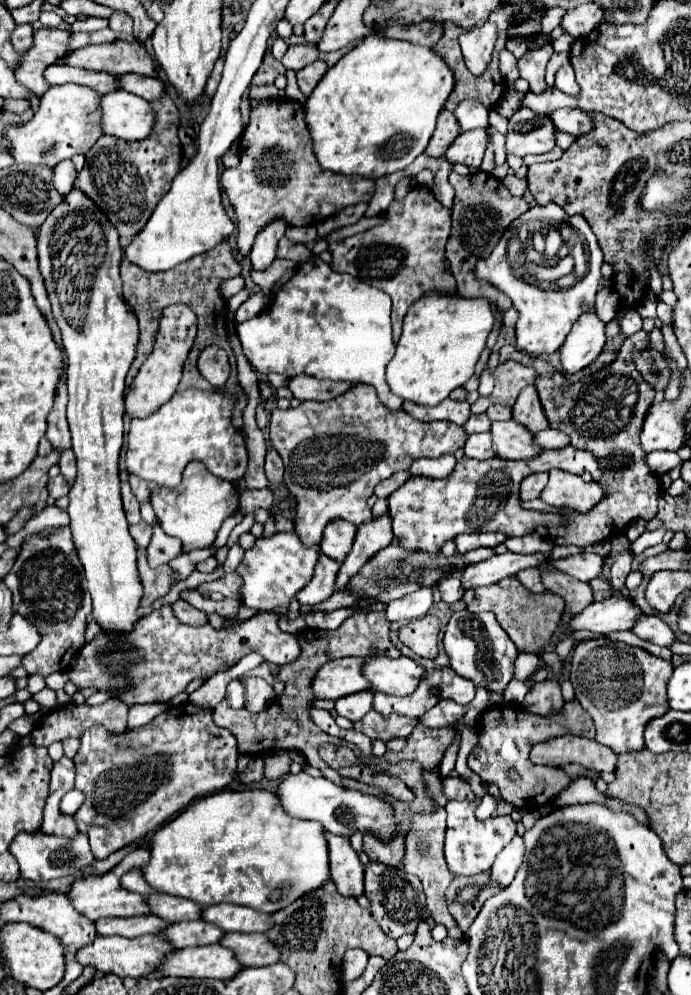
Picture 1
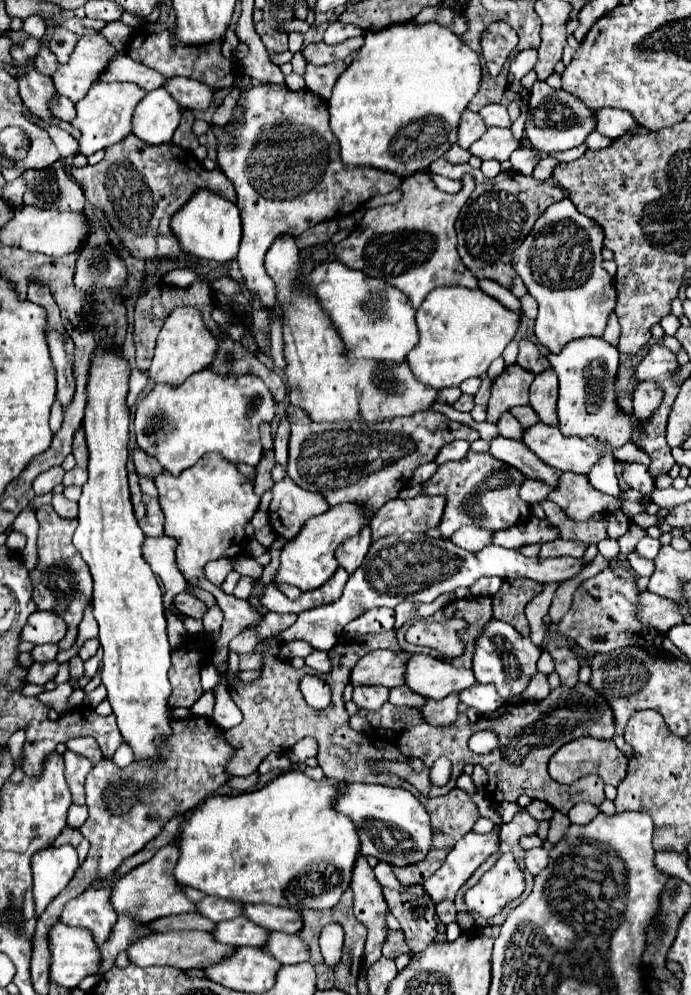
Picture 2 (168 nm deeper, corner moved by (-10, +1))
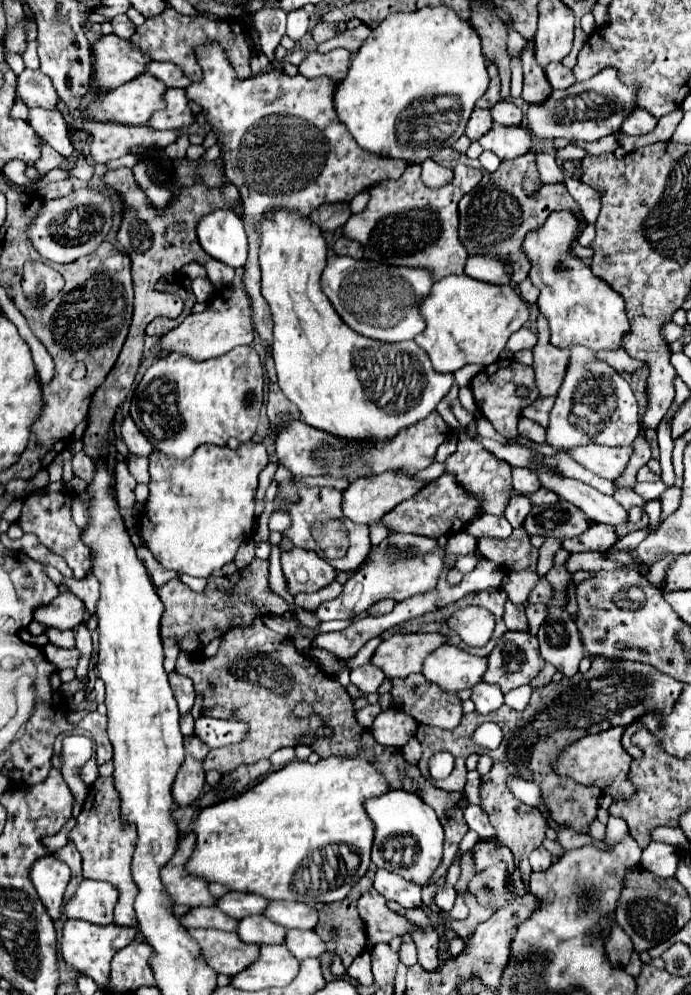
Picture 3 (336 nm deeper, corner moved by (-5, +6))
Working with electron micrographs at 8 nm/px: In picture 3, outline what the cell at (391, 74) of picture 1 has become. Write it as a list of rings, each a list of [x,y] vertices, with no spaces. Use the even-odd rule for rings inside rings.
[[[423,7],[423,9],[417,9],[413,13],[393,13],[393,15],[387,15],[383,19],[383,23],[371,31],[369,39],[353,55],[351,67],[347,71],[347,77],[341,83],[337,83],[333,101],[335,101],[337,117],[345,123],[347,131],[353,135],[353,139],[357,141],[357,145],[361,149],[365,149],[369,153],[375,153],[375,155],[381,155],[381,157],[403,159],[409,165],[411,163],[419,165],[427,157],[433,157],[435,153],[439,153],[443,147],[451,147],[463,135],[465,125],[469,121],[469,115],[475,109],[475,101],[487,91],[487,85],[489,85],[489,75],[487,75],[487,67],[485,67],[485,57],[483,57],[483,51],[481,51],[481,41],[479,41],[477,33],[471,29],[471,25],[467,21],[461,21],[457,17],[457,13],[453,9],[449,9],[449,7]]]

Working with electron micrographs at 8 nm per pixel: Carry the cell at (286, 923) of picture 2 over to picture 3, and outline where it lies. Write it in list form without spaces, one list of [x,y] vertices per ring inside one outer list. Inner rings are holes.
[[[269,901],[263,915],[287,929],[313,929],[319,919],[315,907],[299,901]]]

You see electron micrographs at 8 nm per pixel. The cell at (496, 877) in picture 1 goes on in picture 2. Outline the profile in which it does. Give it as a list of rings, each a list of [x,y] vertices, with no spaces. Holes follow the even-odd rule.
[[[532,848],[526,854],[526,868],[534,876],[548,866],[548,850],[546,848]]]

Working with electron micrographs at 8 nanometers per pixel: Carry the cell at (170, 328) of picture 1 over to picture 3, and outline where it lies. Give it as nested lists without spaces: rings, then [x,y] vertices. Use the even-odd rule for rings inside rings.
[[[225,287],[209,299],[209,307],[203,313],[187,315],[183,323],[179,323],[175,329],[161,335],[159,349],[161,349],[161,355],[179,353],[195,361],[205,361],[205,359],[225,355],[233,347],[251,345],[253,335],[255,335],[255,329],[251,323],[251,301],[247,293],[237,287]]]

